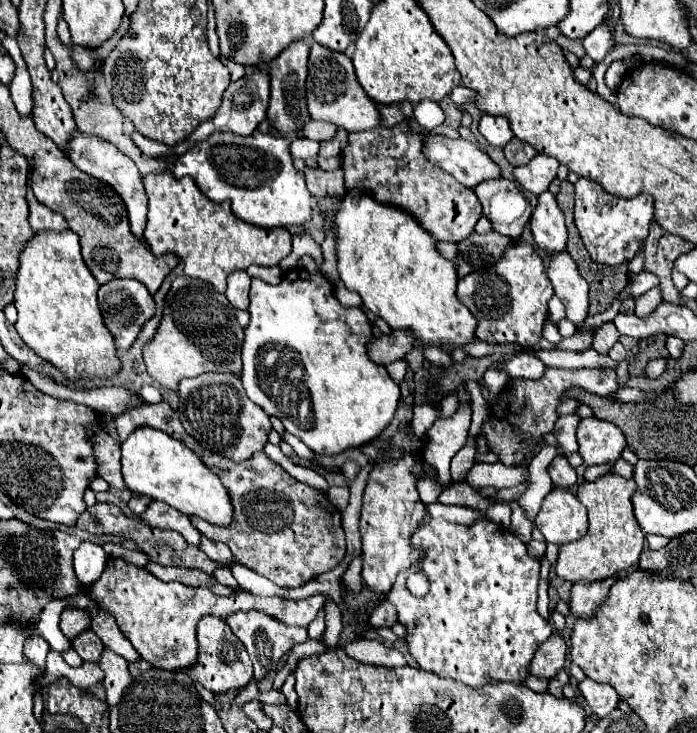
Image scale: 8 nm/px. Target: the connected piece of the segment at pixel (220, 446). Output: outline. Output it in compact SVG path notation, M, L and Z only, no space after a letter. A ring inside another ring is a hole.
M204 373L192 379L184 379L178 389L180 407L178 417L188 435L192 435L204 449L220 453L234 461L244 461L256 451L262 451L272 429L270 417L248 399L242 381L232 373Z

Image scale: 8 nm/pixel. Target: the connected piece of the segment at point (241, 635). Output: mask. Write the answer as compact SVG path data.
M246 611L246 613L232 613L226 617L228 627L232 633L244 643L252 663L254 663L254 677L262 679L266 675L274 675L278 671L278 661L282 655L286 655L292 645L304 643L309 636L307 628L304 627L286 627L280 621L272 621L266 613L256 613L256 611Z

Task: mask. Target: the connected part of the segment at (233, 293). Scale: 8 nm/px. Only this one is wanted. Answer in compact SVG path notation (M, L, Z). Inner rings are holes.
M236 271L228 277L226 297L234 309L248 309L248 291L250 291L250 277L246 271Z

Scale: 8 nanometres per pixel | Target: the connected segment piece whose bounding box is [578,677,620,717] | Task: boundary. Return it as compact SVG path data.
M588 677L578 685L578 691L598 717L606 717L610 711L616 709L620 701L620 697L616 697L616 691L610 685L596 683L594 679Z

